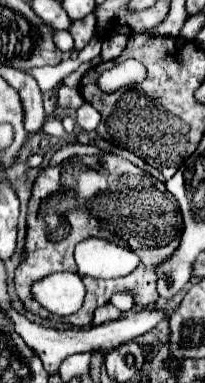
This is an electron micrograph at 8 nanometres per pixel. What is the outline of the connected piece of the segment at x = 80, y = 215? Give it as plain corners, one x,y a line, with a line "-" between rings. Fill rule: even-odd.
110,154
104,160
86,162
80,158
66,160
58,166
46,166
34,180
32,196
28,202
28,234
26,234
26,256
16,270
16,292
24,306
32,312
44,308
34,306
32,284
42,280
52,272
76,272
74,262
74,246
86,238
102,238
114,242
118,246
126,246
140,256
140,266
130,274
130,278
114,278
114,280
98,280
82,276
86,284
86,300
82,308
70,316
50,316
54,322
70,322
70,326
90,326
94,310
106,302
110,302
112,294
116,292
136,292
136,306
146,308
148,304
156,302
156,272
154,264
164,260
174,252
182,234
182,214
174,196
166,190
164,182
154,178
152,174
144,172
142,168
134,166
126,158
-
58,180
78,180
76,186
76,200
70,204
68,200
58,200
68,192
68,186
58,186

